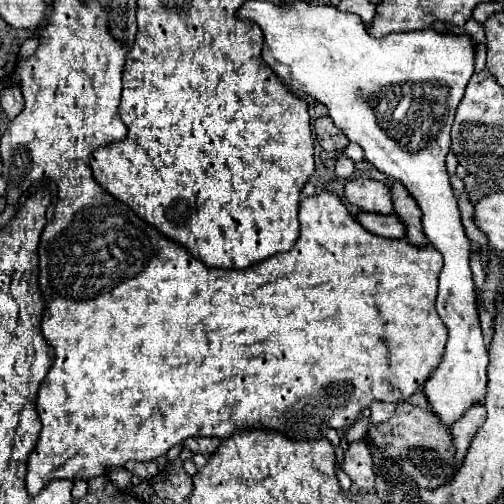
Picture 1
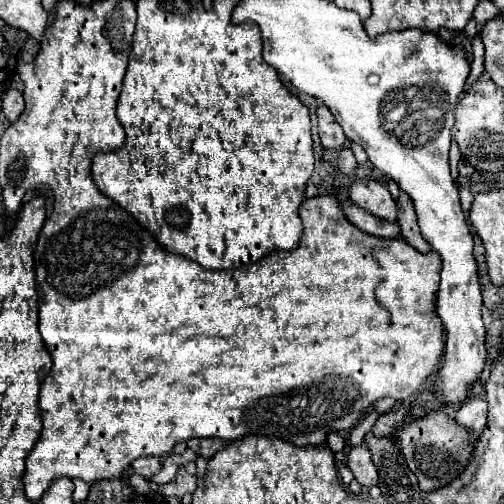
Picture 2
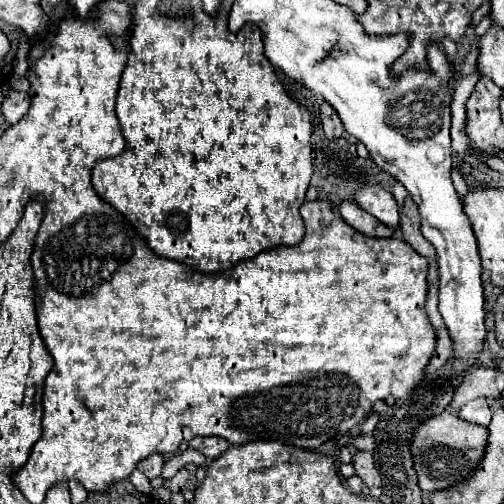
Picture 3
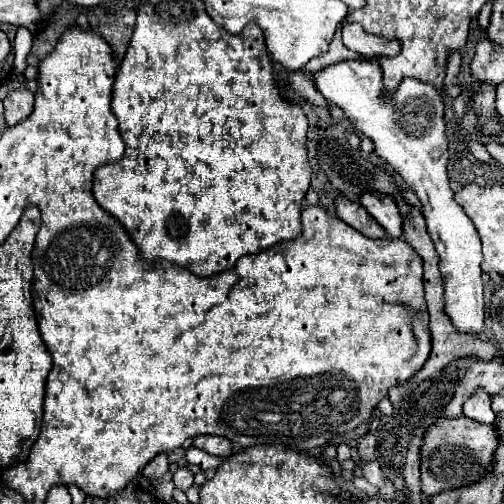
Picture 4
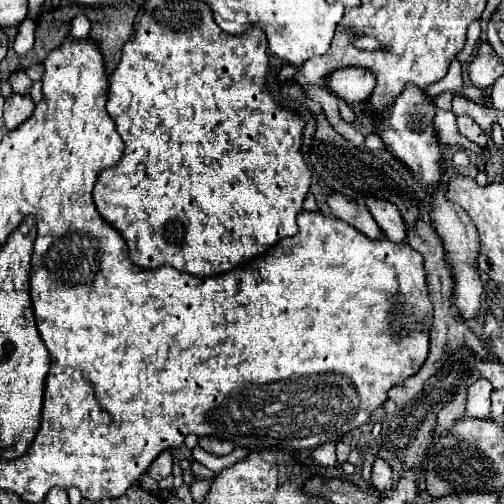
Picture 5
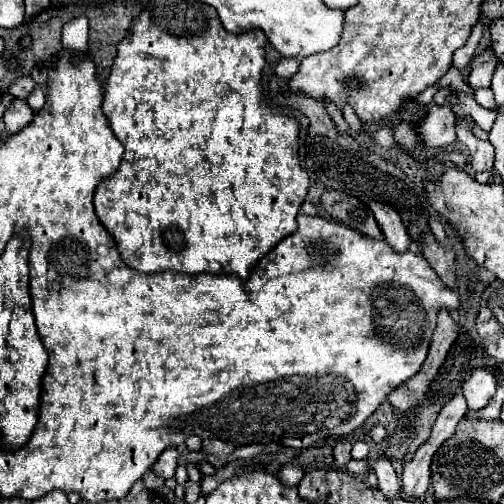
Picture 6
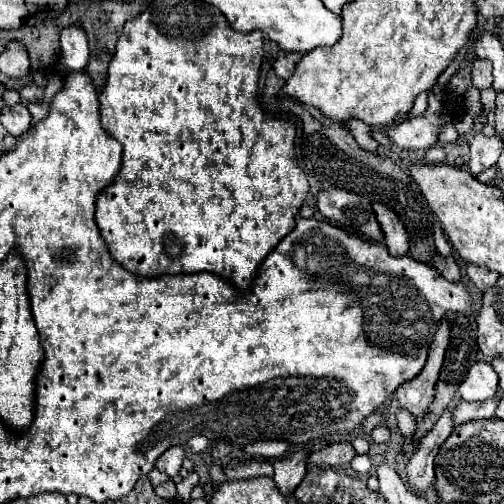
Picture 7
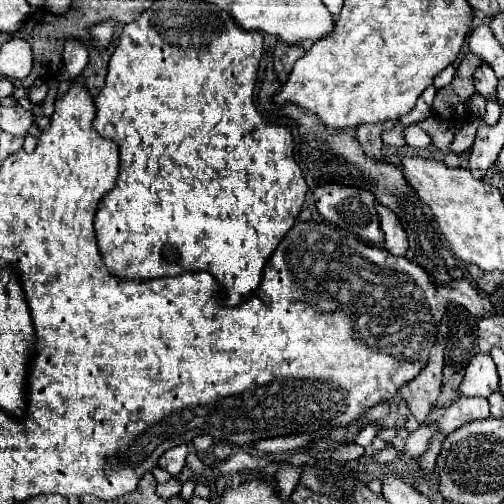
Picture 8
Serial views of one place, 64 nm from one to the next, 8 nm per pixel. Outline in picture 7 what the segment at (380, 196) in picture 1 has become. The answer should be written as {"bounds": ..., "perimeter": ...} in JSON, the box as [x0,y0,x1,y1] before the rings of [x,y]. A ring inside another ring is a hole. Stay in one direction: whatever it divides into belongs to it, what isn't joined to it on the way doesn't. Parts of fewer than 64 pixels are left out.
{"bounds":[372,202,408,256],"perimeter":[[[374,202],[372,210],[384,232],[384,242],[386,242],[390,254],[396,254],[396,256],[406,254],[408,252],[408,232],[404,228],[404,224],[400,222],[400,218],[392,212],[392,208],[388,208],[380,202]]]}

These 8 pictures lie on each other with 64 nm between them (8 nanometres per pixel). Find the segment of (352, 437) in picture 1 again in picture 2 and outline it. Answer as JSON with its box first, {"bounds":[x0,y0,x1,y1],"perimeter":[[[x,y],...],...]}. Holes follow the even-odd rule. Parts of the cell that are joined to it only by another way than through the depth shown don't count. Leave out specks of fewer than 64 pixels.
{"bounds":[350,412,378,446],"perimeter":[[[370,412],[370,414],[366,414],[354,428],[352,428],[352,432],[350,432],[350,444],[352,446],[358,446],[358,444],[362,444],[364,442],[364,436],[372,430],[372,426],[374,426],[374,422],[376,422],[376,418],[378,418],[378,414],[376,412]]]}

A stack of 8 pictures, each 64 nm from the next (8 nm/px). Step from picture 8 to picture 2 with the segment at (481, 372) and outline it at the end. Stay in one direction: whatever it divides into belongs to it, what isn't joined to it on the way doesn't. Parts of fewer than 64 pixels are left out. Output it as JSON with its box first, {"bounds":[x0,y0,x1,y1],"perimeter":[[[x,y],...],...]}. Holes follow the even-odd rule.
{"bounds":[454,398,488,438],"perimeter":[[[474,398],[474,400],[468,400],[468,402],[456,412],[454,420],[456,420],[460,426],[468,428],[468,430],[470,430],[470,436],[476,438],[476,436],[480,436],[484,424],[486,424],[486,414],[488,414],[488,412],[486,412],[486,402]]]}

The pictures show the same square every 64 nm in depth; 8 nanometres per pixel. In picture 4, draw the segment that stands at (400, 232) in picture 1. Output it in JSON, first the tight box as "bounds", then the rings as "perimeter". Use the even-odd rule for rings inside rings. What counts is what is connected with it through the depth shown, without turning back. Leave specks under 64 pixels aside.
{"bounds":[336,196,386,238],"perimeter":[[[342,196],[336,200],[336,212],[346,224],[350,224],[352,228],[356,228],[358,232],[362,232],[368,238],[384,238],[386,236],[386,230],[366,212],[366,208],[360,202],[350,202]]]}

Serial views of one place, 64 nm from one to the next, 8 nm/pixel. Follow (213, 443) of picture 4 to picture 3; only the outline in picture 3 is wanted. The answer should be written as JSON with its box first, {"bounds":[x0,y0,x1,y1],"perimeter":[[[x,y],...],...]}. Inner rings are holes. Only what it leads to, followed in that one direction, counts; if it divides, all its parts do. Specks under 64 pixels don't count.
{"bounds":[188,436,228,460],"perimeter":[[[200,436],[200,438],[192,438],[192,442],[188,442],[190,448],[202,452],[206,458],[214,460],[218,454],[222,454],[224,450],[228,450],[228,442],[222,440],[222,438],[208,438],[208,436]]]}

